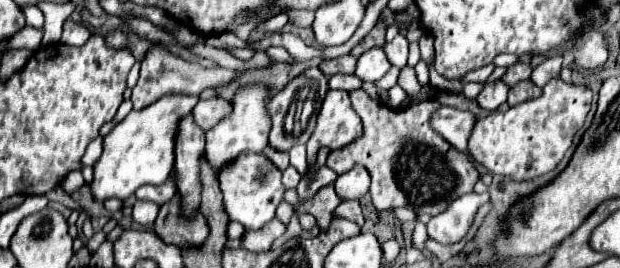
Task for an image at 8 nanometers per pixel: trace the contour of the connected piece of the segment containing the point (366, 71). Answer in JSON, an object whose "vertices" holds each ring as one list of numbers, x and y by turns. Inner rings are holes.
{"vertices":[[371,48,359,56,355,74,363,82,377,82,387,74,389,68,391,68,391,64,389,64,387,56,383,56,383,48]]}

